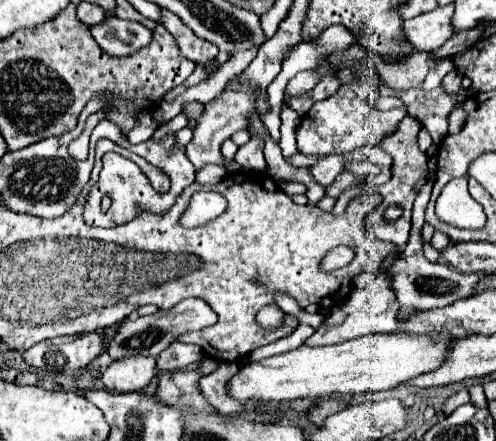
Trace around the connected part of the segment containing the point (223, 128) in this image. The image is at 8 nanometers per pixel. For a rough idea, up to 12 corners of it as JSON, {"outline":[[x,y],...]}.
{"outline":[[222,91],[204,105],[186,155],[224,165],[220,145],[246,127],[250,95]]}

